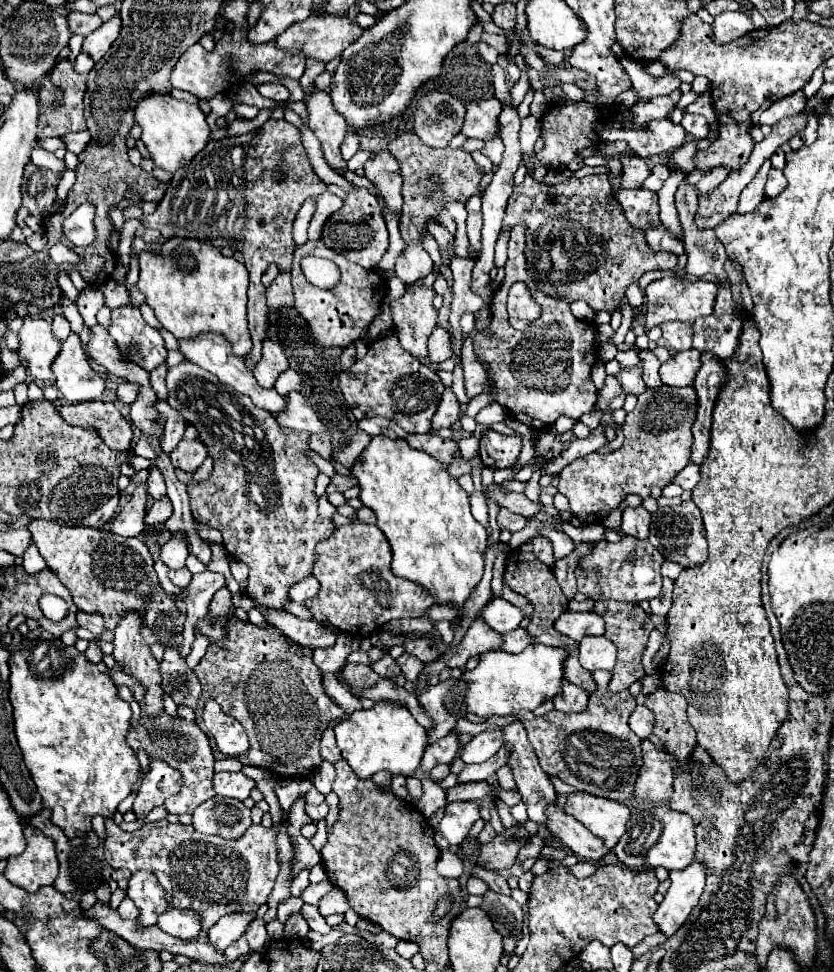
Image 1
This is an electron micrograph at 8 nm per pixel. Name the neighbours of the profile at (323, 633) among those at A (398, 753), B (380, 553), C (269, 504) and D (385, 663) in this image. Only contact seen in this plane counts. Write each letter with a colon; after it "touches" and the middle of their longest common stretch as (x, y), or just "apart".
A: apart
B: touches (327, 624)
C: touches (272, 609)
D: apart

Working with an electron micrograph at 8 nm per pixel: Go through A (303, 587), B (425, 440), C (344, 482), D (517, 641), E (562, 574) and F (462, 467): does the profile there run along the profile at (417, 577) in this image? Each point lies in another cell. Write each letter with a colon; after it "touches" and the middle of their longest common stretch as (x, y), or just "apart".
A: apart
B: touches (423, 452)
C: touches (354, 476)
D: apart
E: apart
F: touches (447, 472)

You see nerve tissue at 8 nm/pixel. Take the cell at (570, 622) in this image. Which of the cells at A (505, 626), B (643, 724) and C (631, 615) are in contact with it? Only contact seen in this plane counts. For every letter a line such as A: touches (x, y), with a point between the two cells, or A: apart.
A: apart
B: apart
C: touches (601, 618)

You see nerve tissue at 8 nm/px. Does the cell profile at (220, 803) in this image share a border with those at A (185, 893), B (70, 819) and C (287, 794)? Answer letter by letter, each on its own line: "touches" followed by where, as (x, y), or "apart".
A: touches (219, 836)
B: apart
C: apart

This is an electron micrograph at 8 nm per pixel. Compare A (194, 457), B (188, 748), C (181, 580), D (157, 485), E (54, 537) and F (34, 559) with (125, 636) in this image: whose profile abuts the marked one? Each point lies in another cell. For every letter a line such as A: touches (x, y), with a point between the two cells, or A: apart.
A: apart
B: touches (143, 693)
C: apart
D: apart
E: touches (126, 614)
F: apart

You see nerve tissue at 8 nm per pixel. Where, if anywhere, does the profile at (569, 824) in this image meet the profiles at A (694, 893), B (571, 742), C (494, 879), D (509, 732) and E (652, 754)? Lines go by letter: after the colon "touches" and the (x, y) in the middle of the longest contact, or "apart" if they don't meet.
A: apart
B: apart
C: apart
D: touches (546, 809)
E: apart

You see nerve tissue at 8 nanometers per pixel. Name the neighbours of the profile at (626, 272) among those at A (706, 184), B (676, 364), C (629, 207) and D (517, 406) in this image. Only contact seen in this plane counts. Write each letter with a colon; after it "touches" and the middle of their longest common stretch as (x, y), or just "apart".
A: apart
B: apart
C: touches (624, 214)
D: touches (530, 272)

